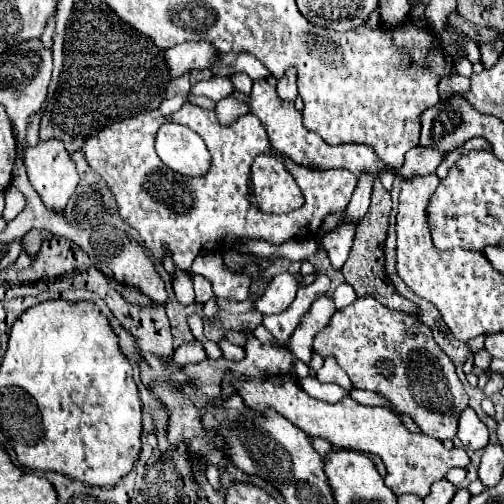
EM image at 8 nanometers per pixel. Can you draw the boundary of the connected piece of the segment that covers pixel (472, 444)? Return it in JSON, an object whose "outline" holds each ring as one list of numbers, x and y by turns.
{"outline":[[470,407,460,415,458,439,466,449,484,449,488,445,488,429]]}

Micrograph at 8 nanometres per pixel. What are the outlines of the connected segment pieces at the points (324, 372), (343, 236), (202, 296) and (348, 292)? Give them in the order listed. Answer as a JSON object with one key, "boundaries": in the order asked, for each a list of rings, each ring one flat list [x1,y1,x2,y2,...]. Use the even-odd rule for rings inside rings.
{"boundaries":[[[332,357,324,359,324,365,316,372,316,377,322,383,338,383,346,389,352,387,346,371,342,367,338,367,338,363]],[[342,225,336,231,326,233,324,245,326,245,326,251,328,251,328,259,330,259,330,263,334,265,336,271,348,259,348,253,350,253,350,247,352,247,352,239,354,239,354,225]],[[192,275,194,281,194,291,196,291,196,303,206,303,212,297,212,283,204,279,202,275]],[[342,283,340,287,336,287,336,291,334,291,334,303,336,303,338,309,342,309,348,303,354,303,354,301,356,301,356,293,354,293,354,289,348,283]]]}

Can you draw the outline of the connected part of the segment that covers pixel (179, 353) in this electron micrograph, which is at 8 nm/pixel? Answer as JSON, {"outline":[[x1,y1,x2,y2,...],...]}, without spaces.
{"outline":[[192,341,192,343,182,343,174,351,174,361,178,365,188,365,188,363,200,363,206,359,206,349,202,341]]}

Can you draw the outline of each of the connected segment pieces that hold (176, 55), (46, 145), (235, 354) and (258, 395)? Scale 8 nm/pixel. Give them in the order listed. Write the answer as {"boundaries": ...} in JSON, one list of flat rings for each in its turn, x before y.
{"boundaries":[[[182,43,170,49,164,49,164,61,168,65,168,79,176,79,184,73,190,71,200,71,200,69,208,69,212,67,212,63,216,61,218,51,210,45,210,43]],[[42,141,34,147,28,147,26,153,26,165,28,165,28,179,32,183,32,187,36,189,36,193,40,195,42,203,54,211,54,213,60,213,68,199,74,195,76,191,76,185,78,185,78,173,76,173,76,167,68,155,68,151,64,149,64,143,62,141]],[[226,339,220,341,220,347,222,347,222,353,227,360,238,361,244,358,245,351,243,347,228,343]],[[226,373,220,387,222,393,210,405,220,405,228,397,238,393,244,399,246,407,258,413,274,409,282,417,298,425,308,437,322,437,330,441,332,447,338,449,356,449,362,453,378,455,388,469,388,487,396,495,412,493,418,497,426,497,432,483,444,479,448,469,466,467,470,463,468,453,464,449,454,447,452,451,446,451,442,447,442,441,432,439,424,433,410,433,398,419,398,415,394,415,390,409,360,405,352,397,344,397,338,403,326,403,314,399,302,391,296,377,292,377,290,373,264,375,264,377,236,377,232,373]]]}

